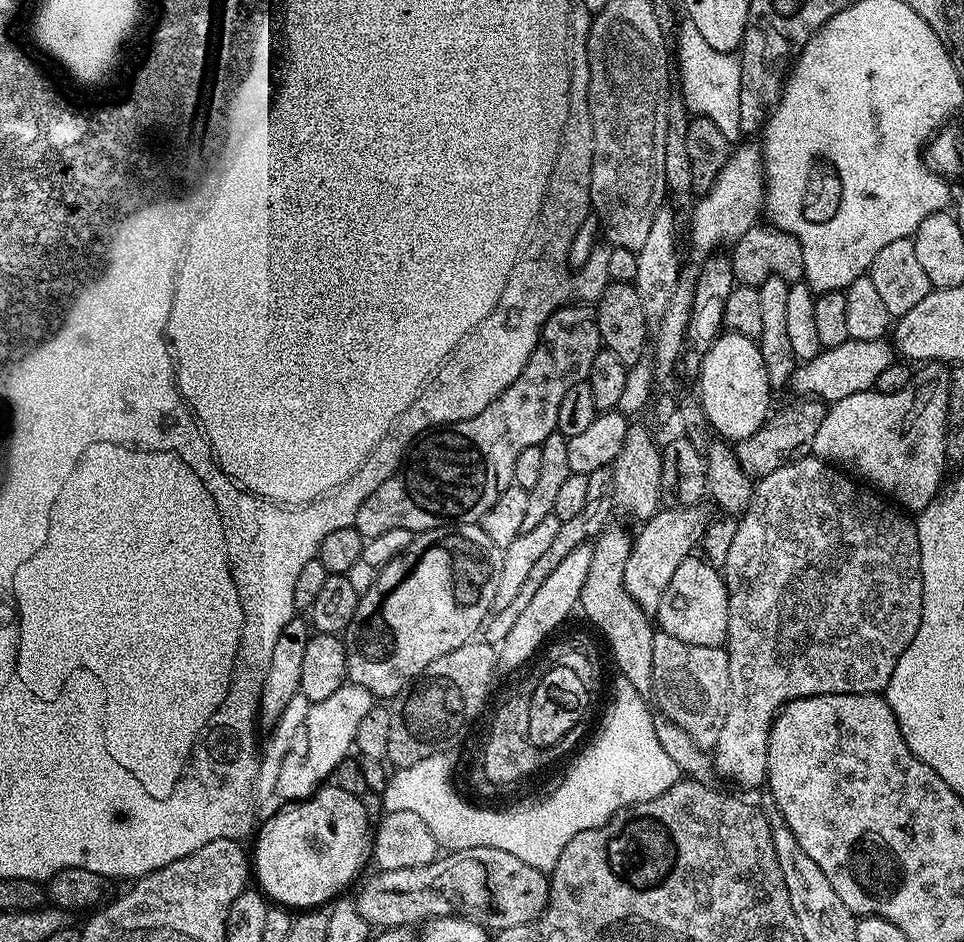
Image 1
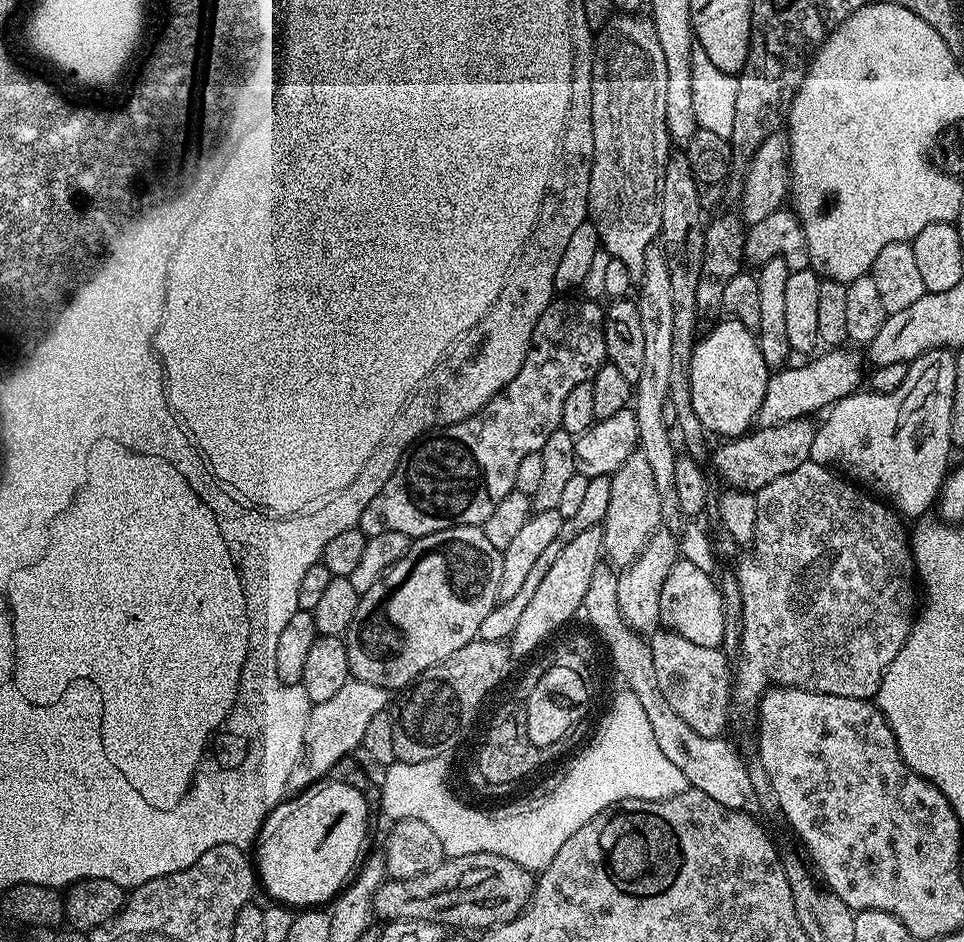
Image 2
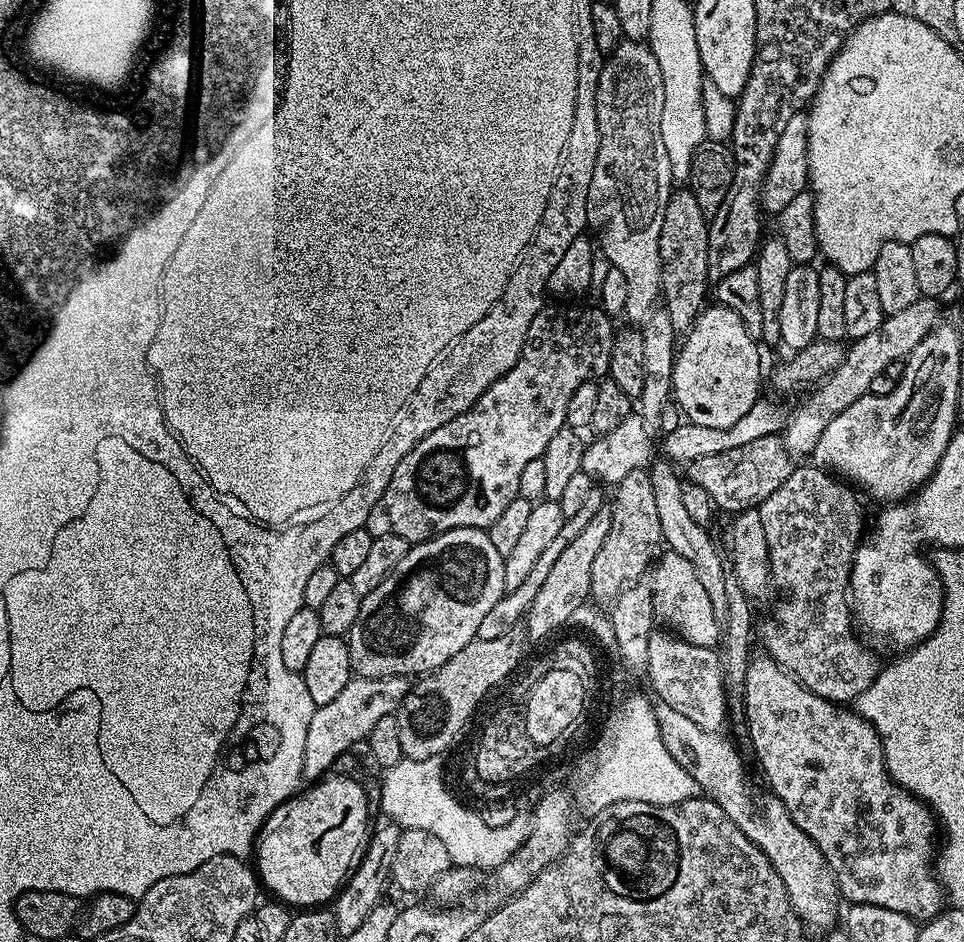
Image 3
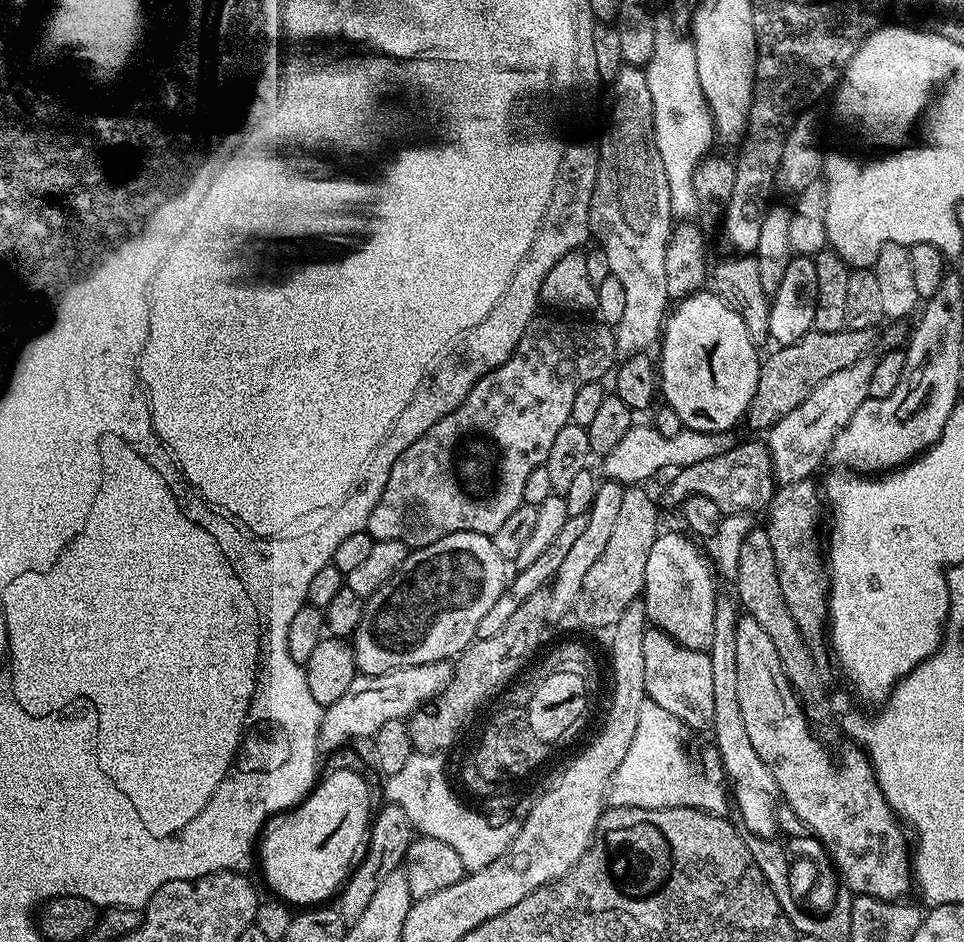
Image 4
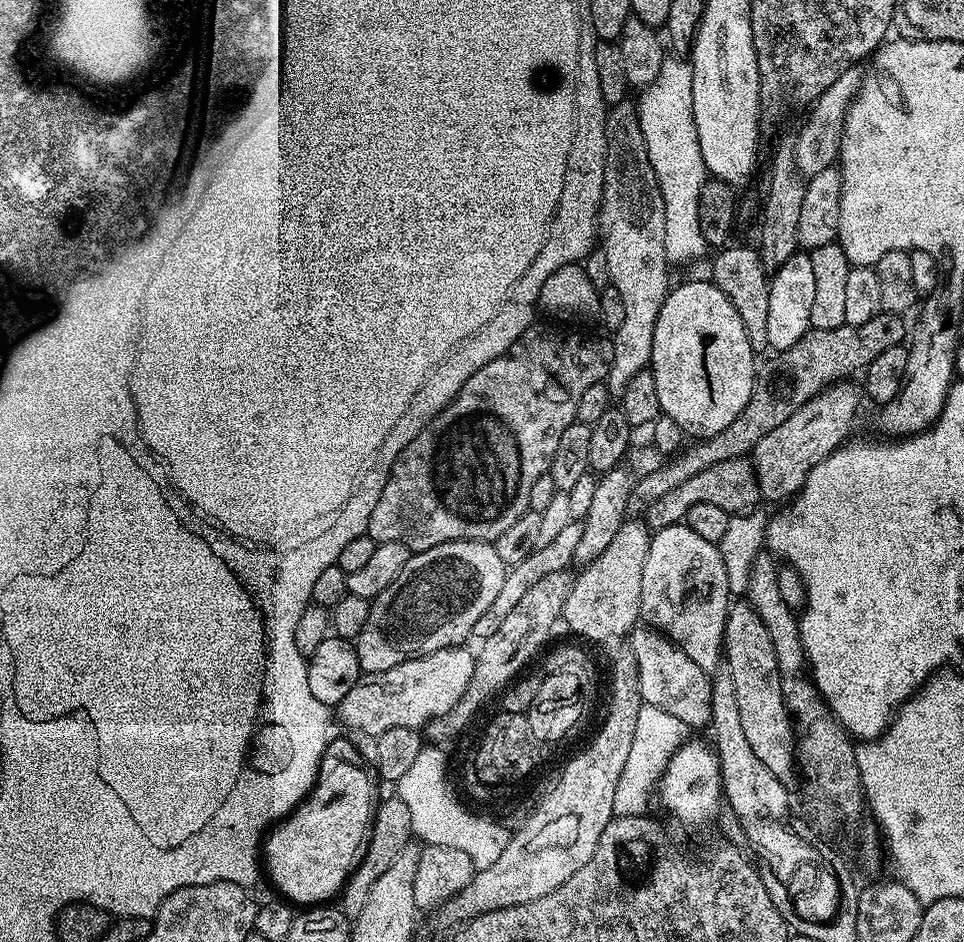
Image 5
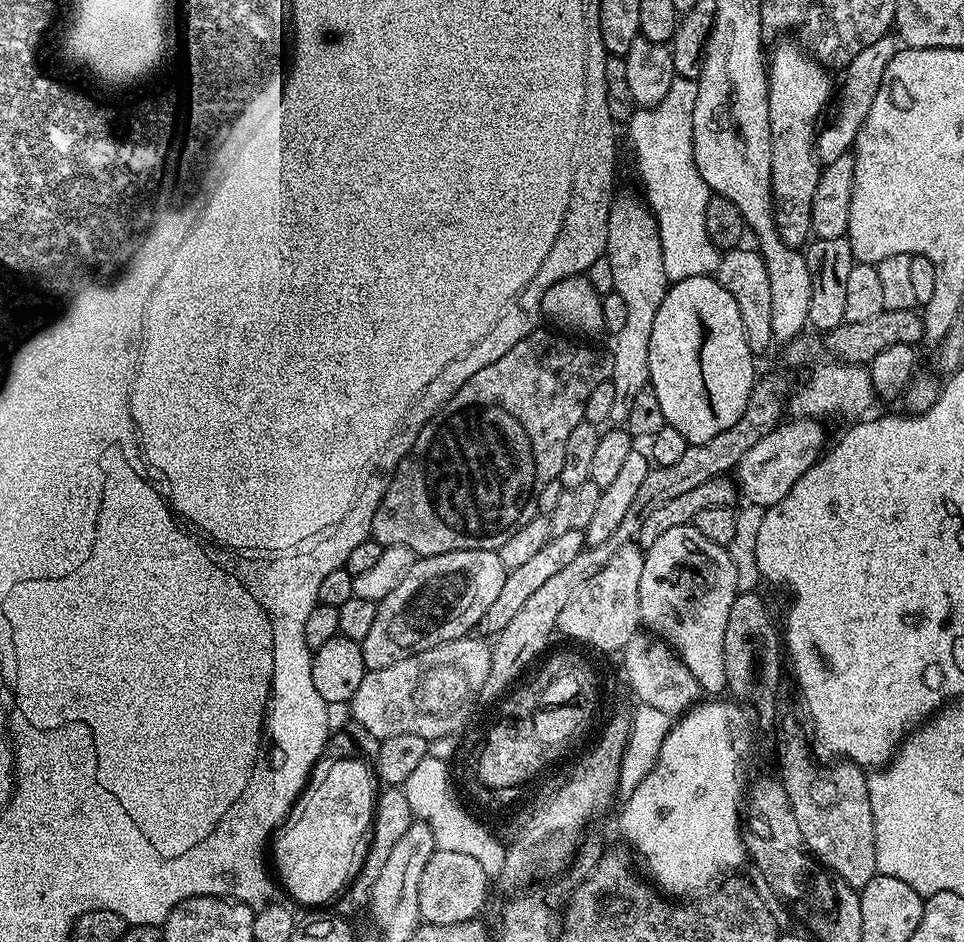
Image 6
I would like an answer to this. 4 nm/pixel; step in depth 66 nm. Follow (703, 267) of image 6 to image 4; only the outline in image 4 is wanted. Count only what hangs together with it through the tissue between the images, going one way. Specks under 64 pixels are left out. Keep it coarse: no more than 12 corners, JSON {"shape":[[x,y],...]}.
{"shape":[[656,16],[646,65],[675,217],[714,129],[691,39]]}

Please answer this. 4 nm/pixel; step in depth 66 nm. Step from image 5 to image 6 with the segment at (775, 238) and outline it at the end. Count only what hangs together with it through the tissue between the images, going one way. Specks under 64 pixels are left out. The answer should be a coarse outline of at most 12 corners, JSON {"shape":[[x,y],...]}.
{"shape":[[799,43],[771,45],[772,213],[786,246],[809,243],[816,119],[829,69]]}

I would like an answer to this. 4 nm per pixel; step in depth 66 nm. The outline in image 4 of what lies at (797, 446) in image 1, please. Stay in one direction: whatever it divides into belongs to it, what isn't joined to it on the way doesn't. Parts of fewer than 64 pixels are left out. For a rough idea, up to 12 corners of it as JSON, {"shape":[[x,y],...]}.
{"shape":[[767,443],[679,469],[666,503],[705,496],[725,514],[763,513],[778,491]]}

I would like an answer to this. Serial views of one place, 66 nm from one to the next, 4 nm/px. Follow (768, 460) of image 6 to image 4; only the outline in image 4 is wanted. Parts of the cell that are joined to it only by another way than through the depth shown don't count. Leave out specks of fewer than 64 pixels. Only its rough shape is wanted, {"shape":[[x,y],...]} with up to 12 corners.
{"shape":[[876,360],[830,374],[768,429],[772,475],[807,480],[870,398]]}

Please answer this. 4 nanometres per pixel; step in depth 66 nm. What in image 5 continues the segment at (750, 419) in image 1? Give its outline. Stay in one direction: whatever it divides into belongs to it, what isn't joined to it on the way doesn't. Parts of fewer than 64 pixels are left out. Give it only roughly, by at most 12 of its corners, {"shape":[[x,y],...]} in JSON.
{"shape":[[711,279],[671,289],[650,371],[661,413],[717,436],[758,371]]}

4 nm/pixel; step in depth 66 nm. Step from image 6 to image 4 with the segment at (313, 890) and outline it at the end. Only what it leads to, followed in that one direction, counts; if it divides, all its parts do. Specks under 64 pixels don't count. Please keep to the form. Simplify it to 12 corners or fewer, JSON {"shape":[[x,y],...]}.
{"shape":[[354,770],[321,775],[264,826],[258,864],[289,905],[339,893],[374,802]]}

